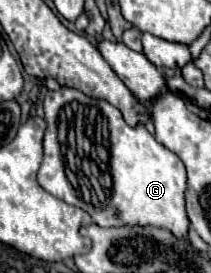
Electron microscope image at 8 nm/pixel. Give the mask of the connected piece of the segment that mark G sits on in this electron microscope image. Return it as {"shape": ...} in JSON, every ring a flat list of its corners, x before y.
{"shape":[[60,88,56,92,48,92,44,98,44,118,46,118,46,134,44,134,44,162,38,172,38,182,44,190,54,194,56,198,82,208,92,216,102,228,110,226,156,226,170,230,176,238,188,240,190,220,186,214,186,168,182,160,160,146,156,138,144,128,130,128,120,110,112,104,88,98,80,90]]}

